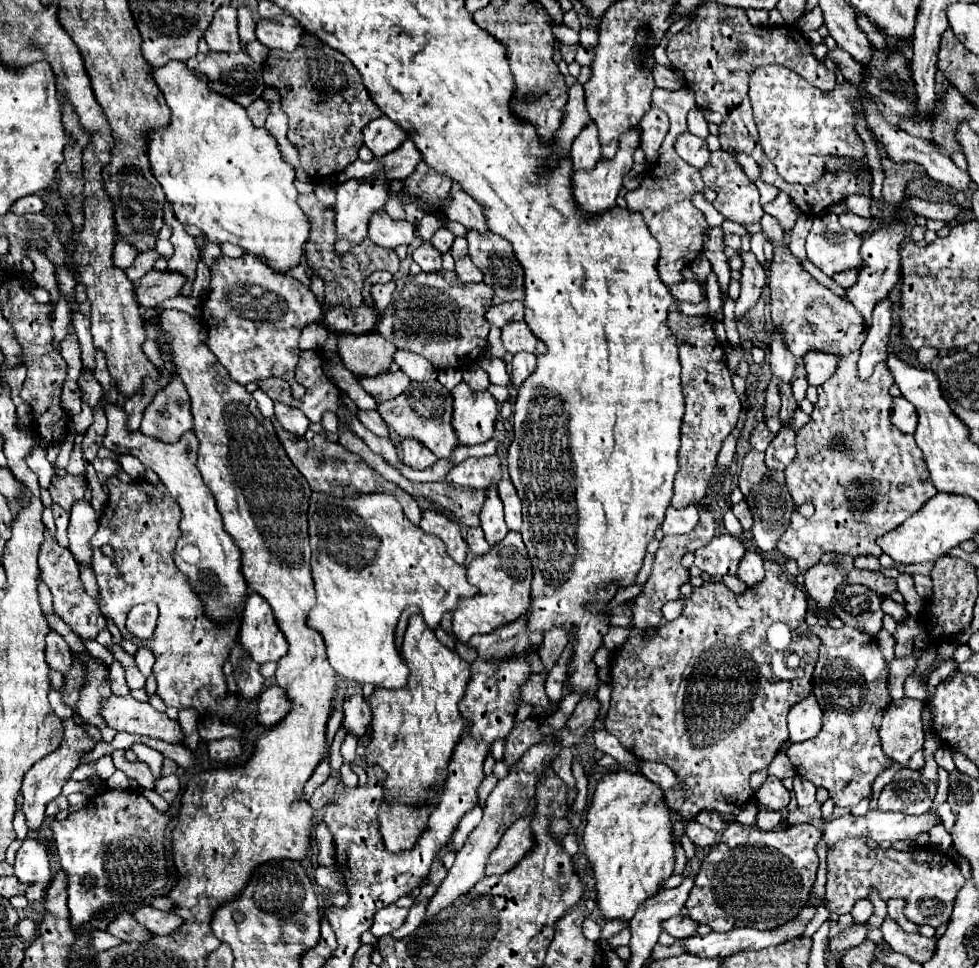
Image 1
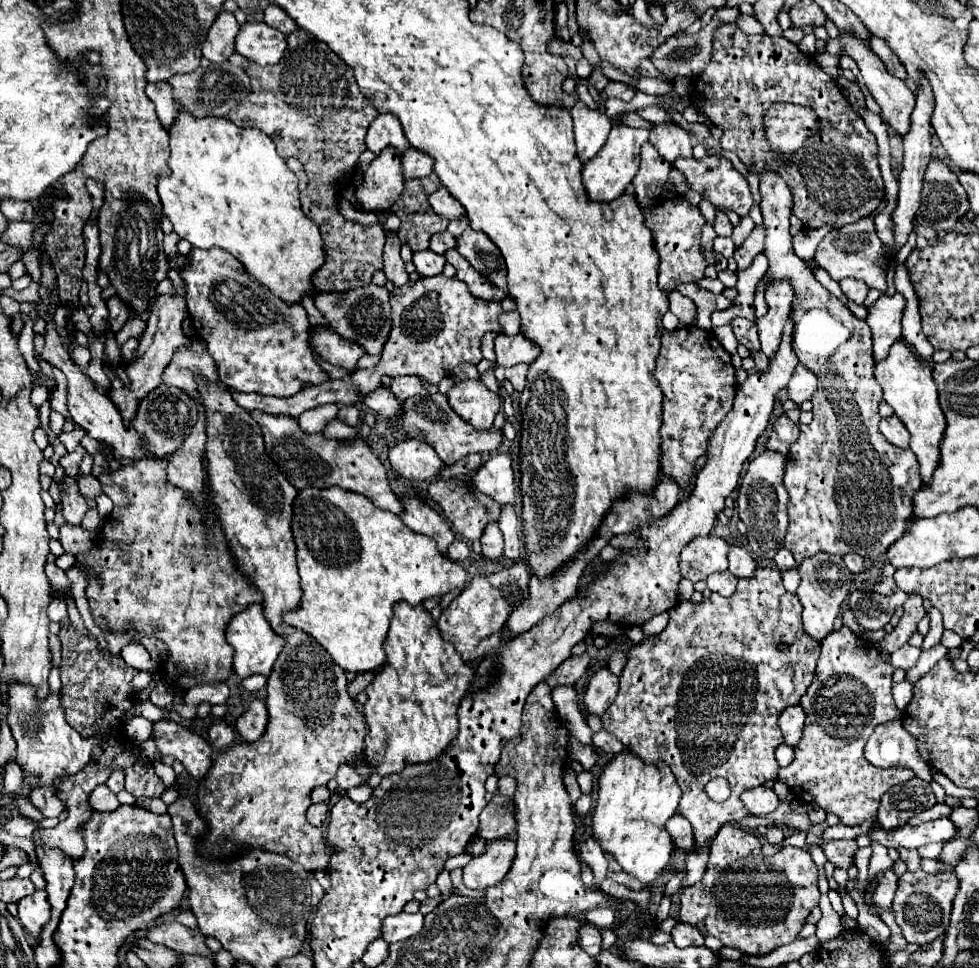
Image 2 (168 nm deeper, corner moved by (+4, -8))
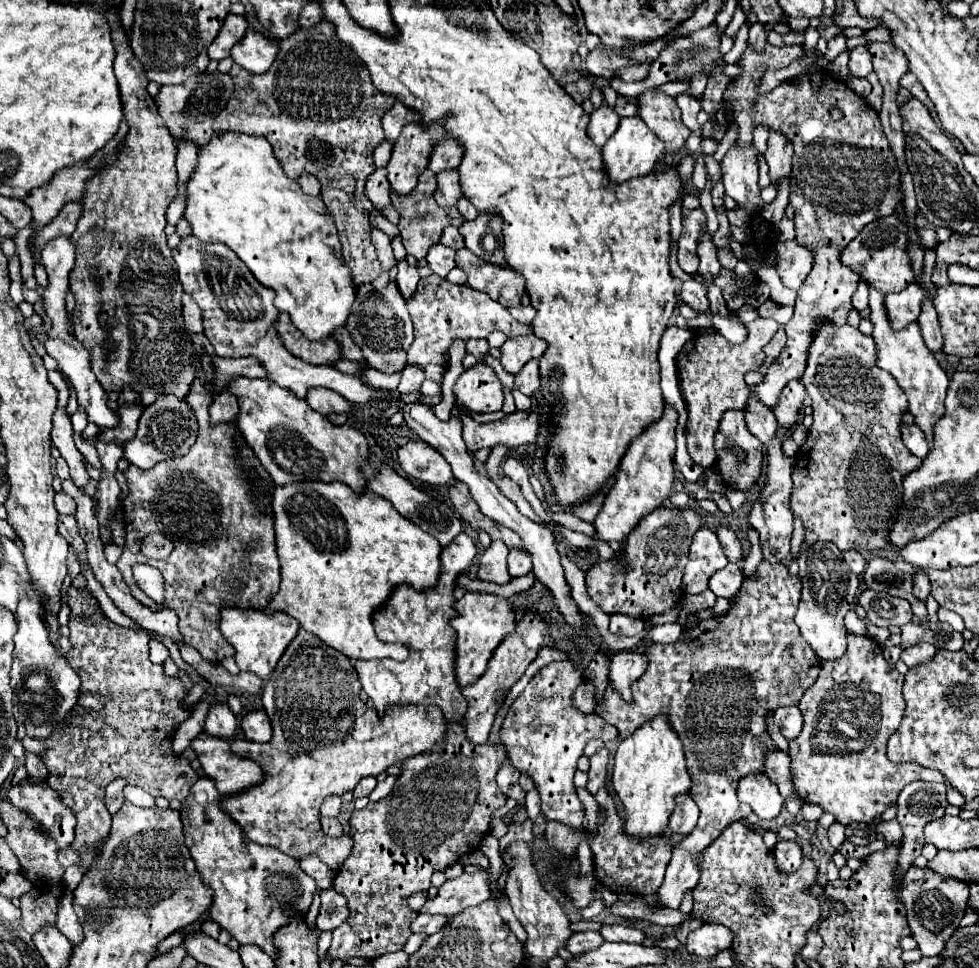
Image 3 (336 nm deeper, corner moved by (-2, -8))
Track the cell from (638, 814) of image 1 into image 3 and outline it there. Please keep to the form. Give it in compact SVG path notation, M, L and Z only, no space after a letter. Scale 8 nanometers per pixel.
M658 715L646 725L638 727L630 737L618 741L612 783L624 807L626 833L638 839L664 835L668 817L674 811L674 797L688 793L690 789L684 747L678 733L674 733L668 717Z

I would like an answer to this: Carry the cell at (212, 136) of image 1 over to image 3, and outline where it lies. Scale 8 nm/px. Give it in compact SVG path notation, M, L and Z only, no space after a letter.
M224 133L222 137L212 137L208 145L200 147L198 149L198 167L196 171L192 173L192 179L188 181L186 185L188 189L188 203L186 203L186 213L184 217L190 221L192 225L192 235L198 237L200 241L208 241L208 243L224 243L228 245L246 265L248 269L254 273L254 277L262 283L262 285L268 285L268 289L274 289L276 297L274 297L274 305L276 309L282 309L290 315L290 321L312 341L316 339L326 339L326 337L334 337L336 329L338 327L344 327L346 321L348 321L348 315L350 315L350 307L354 303L354 297L356 297L356 285L354 285L354 279L352 279L352 273L350 269L344 265L344 259L342 259L342 253L340 253L340 241L338 241L338 233L336 233L336 225L334 225L334 219L332 215L328 213L324 201L320 197L310 197L306 195L300 185L296 181L292 181L284 171L282 167L278 165L278 159L274 157L272 153L272 147L266 139L262 137L252 137L252 135L238 135L238 133Z

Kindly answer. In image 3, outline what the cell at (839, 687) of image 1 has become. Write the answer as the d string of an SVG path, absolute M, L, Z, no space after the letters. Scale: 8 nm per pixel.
M848 635L844 657L820 667L816 683L798 701L804 717L802 733L790 741L790 753L798 757L792 759L794 785L804 803L820 805L844 825L852 821L868 825L898 799L898 793L908 783L948 783L936 769L892 763L886 757L886 743L904 713L902 683L904 677L884 659L880 645L870 637Z

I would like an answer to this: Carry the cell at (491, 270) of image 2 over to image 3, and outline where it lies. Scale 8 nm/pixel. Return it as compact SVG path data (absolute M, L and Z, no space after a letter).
M478 213L476 219L466 221L460 227L460 233L472 253L490 263L506 267L502 217L498 217L498 213Z

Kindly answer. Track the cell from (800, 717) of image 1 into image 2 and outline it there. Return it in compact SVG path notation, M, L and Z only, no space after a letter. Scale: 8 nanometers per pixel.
M800 705L784 709L778 723L780 723L786 745L794 747L794 745L800 743L800 737L802 737L802 731L804 731L804 721L806 721L806 713Z

